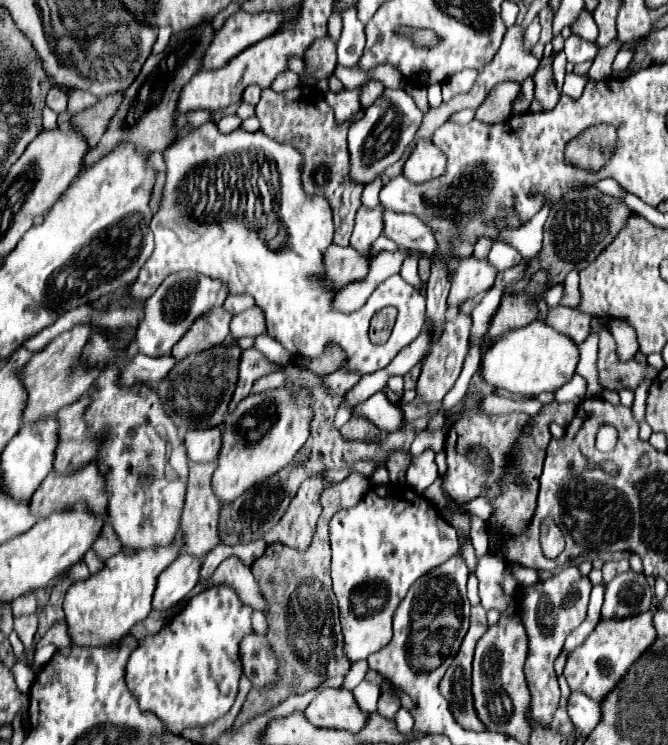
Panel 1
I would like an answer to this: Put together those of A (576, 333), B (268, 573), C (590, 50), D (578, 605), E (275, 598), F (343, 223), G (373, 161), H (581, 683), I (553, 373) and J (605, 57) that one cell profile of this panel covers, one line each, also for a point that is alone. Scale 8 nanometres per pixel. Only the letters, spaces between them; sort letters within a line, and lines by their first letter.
A
B E
C
D
F
G
H
I
J

